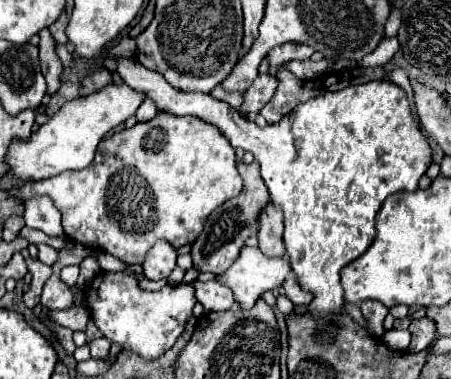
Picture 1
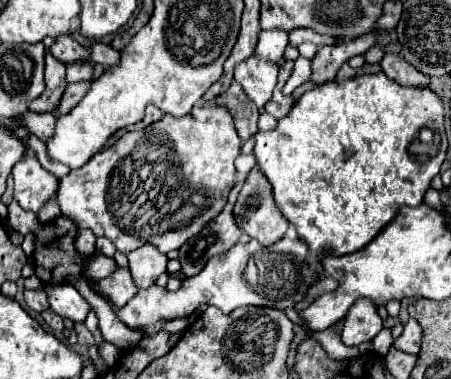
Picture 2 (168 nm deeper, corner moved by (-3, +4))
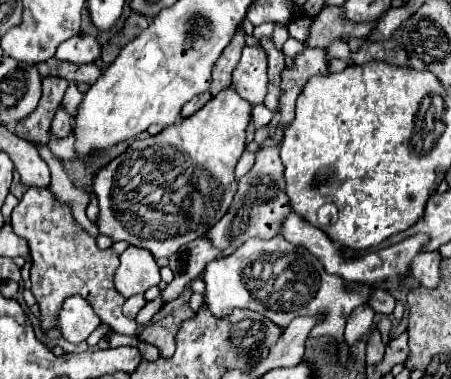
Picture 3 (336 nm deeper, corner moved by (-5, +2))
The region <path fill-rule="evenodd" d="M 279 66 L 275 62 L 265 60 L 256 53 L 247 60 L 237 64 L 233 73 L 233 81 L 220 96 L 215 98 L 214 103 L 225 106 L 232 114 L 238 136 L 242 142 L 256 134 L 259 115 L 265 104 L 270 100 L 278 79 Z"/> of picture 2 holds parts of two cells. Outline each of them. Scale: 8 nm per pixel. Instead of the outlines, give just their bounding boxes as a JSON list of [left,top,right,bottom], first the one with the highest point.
[[233,53,278,112],[214,81,262,142]]

